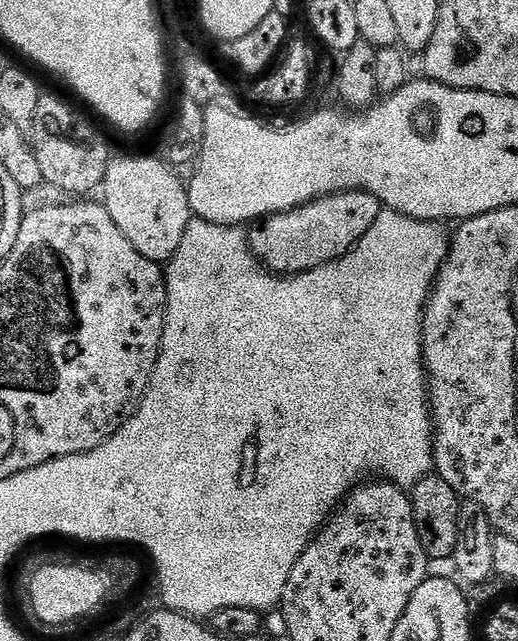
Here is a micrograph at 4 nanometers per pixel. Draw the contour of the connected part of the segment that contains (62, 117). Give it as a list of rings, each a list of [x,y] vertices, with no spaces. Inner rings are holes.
[[[48,94],[41,95],[38,111],[34,113],[30,143],[47,187],[69,192],[72,198],[82,198],[86,192],[92,192],[95,188],[97,191],[103,185],[110,159],[108,144],[103,134],[66,101]]]

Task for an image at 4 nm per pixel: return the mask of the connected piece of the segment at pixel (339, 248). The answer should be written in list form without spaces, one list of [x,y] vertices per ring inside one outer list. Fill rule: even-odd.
[[[362,190],[335,192],[329,196],[320,196],[309,204],[298,206],[294,210],[279,212],[277,216],[267,217],[263,222],[256,222],[247,229],[248,246],[256,259],[273,274],[295,276],[297,272],[309,272],[326,262],[334,262],[342,258],[353,246],[374,226],[374,218],[382,211],[382,205],[374,194],[366,194]]]

